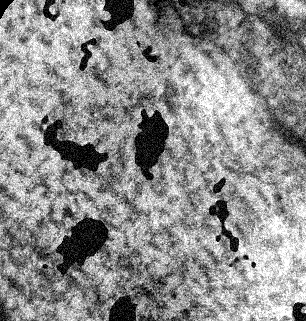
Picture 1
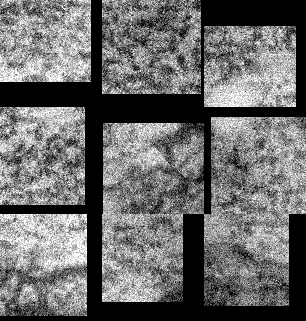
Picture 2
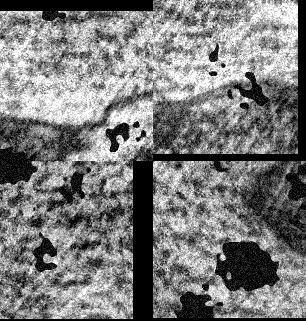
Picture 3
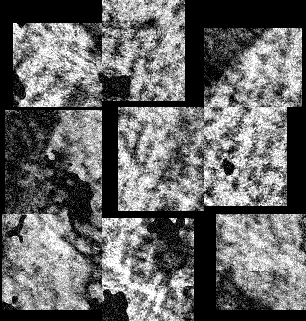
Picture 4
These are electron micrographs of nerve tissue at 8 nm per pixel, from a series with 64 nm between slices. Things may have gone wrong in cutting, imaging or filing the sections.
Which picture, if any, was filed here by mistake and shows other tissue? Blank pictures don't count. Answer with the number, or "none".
none

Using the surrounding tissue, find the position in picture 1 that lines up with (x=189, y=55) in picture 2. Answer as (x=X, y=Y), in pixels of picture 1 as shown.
(x=152, y=286)

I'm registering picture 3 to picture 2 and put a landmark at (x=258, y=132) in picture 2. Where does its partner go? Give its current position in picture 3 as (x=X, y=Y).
(x=235, y=218)

